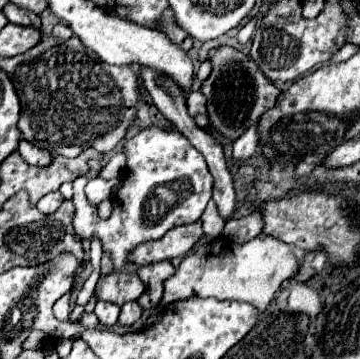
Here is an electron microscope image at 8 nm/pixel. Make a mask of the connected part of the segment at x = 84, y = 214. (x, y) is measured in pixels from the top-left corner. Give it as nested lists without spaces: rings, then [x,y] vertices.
[[[160,127],[142,129],[124,143],[124,151],[128,157],[126,181],[114,197],[114,211],[108,221],[98,217],[98,211],[84,195],[84,187],[88,182],[85,175],[74,181],[72,197],[76,205],[74,231],[78,231],[78,237],[82,239],[92,239],[92,235],[98,235],[102,249],[110,253],[116,269],[128,265],[128,253],[140,243],[160,239],[172,227],[198,221],[212,197],[212,175],[206,167],[206,161],[202,153],[198,153],[190,141],[182,137],[182,133],[168,133]]]

